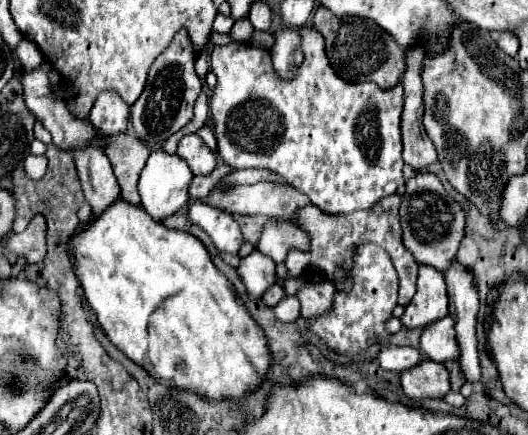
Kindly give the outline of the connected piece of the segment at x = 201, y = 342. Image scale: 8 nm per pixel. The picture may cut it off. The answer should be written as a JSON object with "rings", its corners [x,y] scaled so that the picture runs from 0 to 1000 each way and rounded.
{"rings":[[[222,460],[195,492],[172,497],[161,524],[142,529],[127,570],[138,625],[199,772],[297,878],[419,920],[456,915],[502,869],[513,823],[498,759],[479,740],[438,648],[403,611],[396,579],[366,538],[313,524],[275,483]]]}

